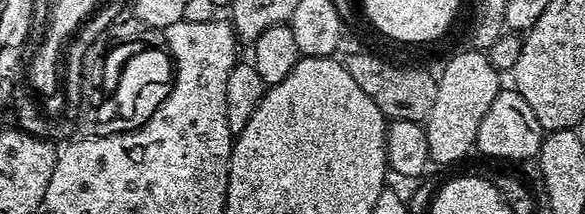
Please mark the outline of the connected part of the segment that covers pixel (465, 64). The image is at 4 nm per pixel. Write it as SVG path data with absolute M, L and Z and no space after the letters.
M482 51L458 53L437 74L436 103L426 116L424 128L428 139L431 162L438 165L454 165L469 155L476 146L476 135L480 131L480 119L484 119L492 99L496 99L500 88L499 70L492 67L489 56Z

